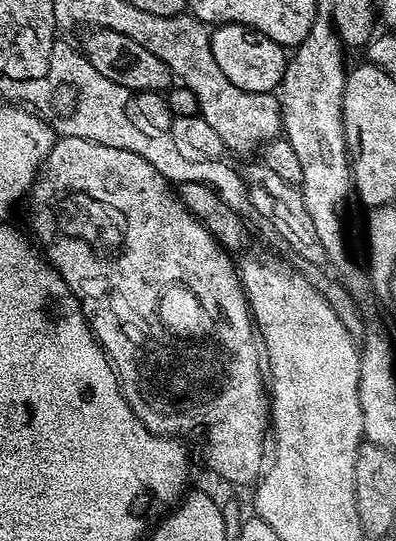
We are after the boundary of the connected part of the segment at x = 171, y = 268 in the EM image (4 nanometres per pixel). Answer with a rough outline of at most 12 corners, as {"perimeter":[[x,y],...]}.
{"perimeter":[[59,137],[30,232],[131,409],[265,469],[232,254],[153,163]]}

